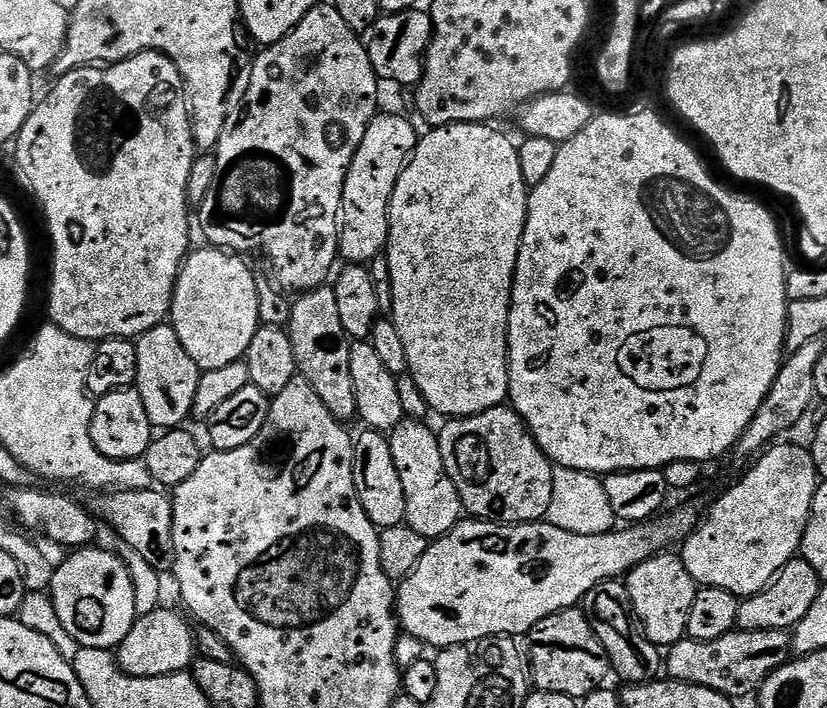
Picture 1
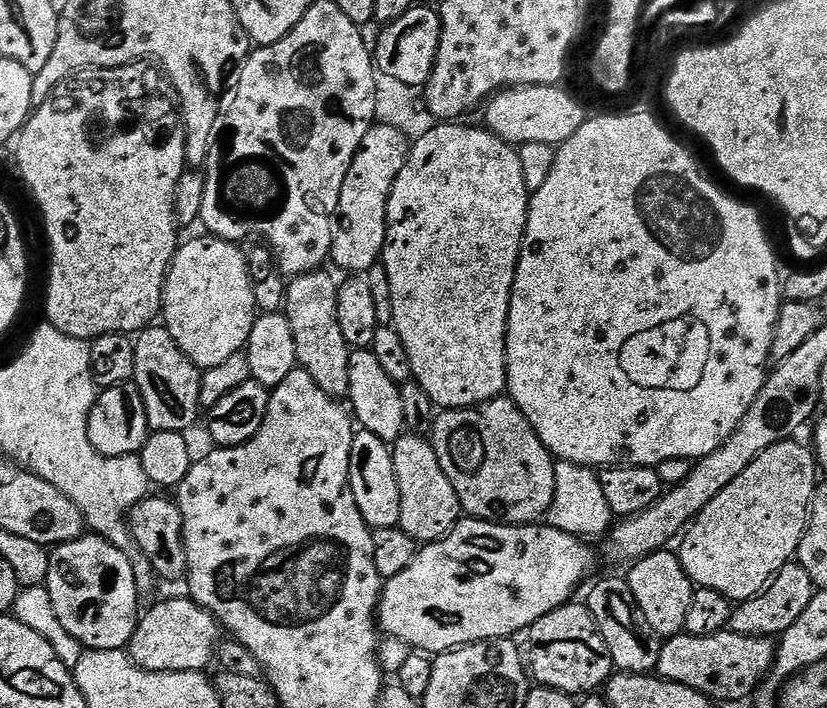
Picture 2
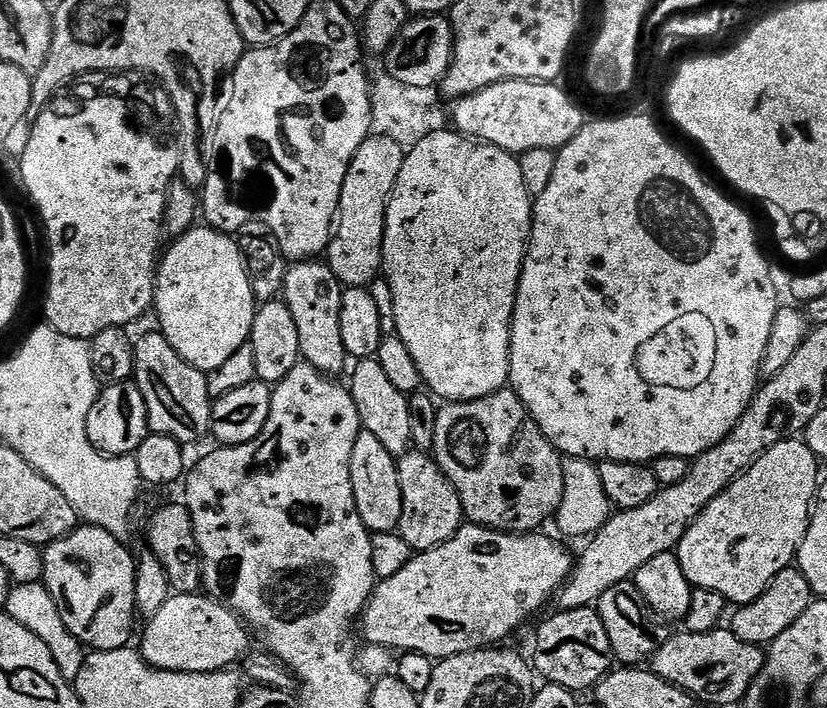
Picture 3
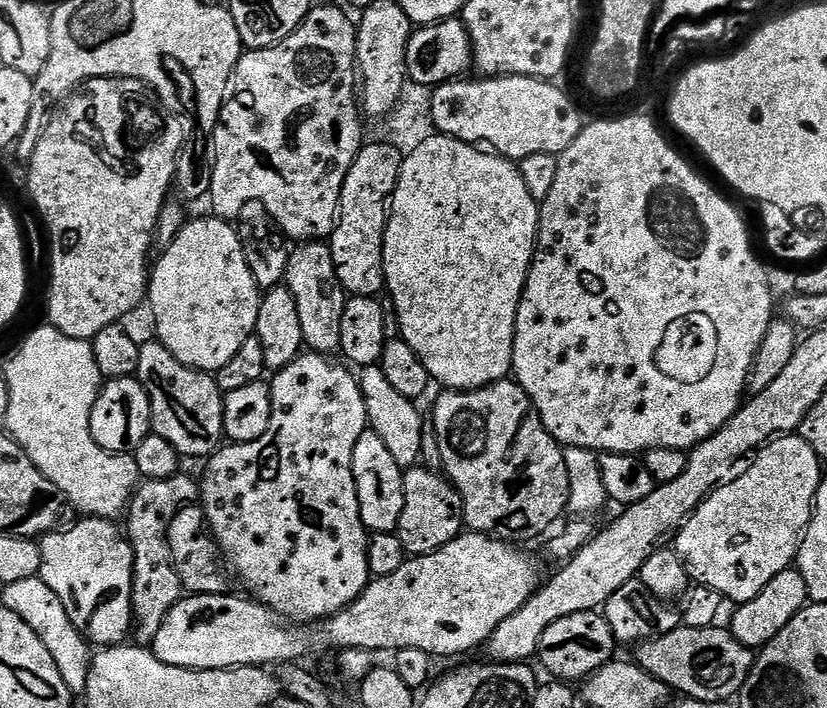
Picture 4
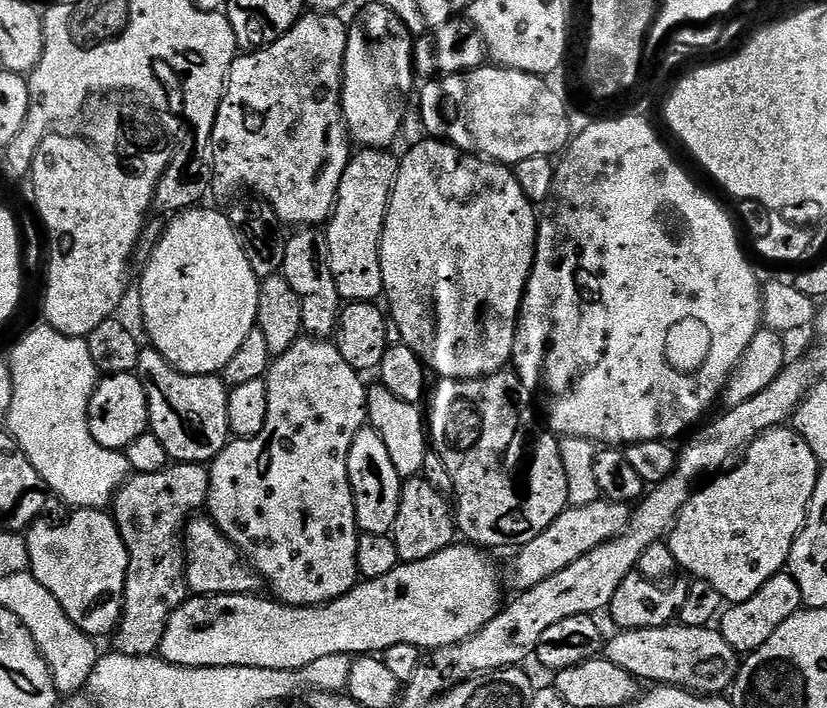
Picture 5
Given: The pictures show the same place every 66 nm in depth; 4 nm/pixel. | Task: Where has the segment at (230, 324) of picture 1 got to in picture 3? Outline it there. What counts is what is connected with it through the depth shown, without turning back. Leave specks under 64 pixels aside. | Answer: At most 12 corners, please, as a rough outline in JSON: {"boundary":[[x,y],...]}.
{"boundary":[[193,226],[156,269],[158,331],[207,374],[258,301],[229,233]]}

